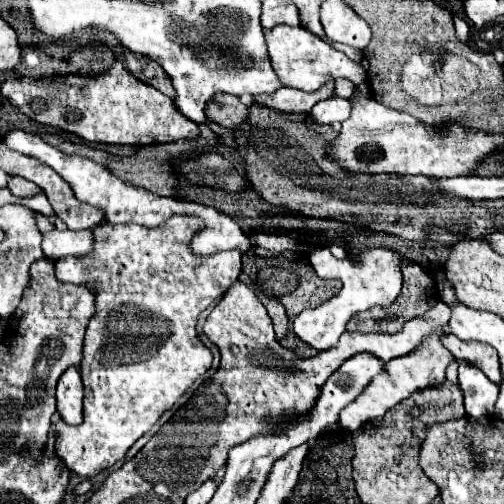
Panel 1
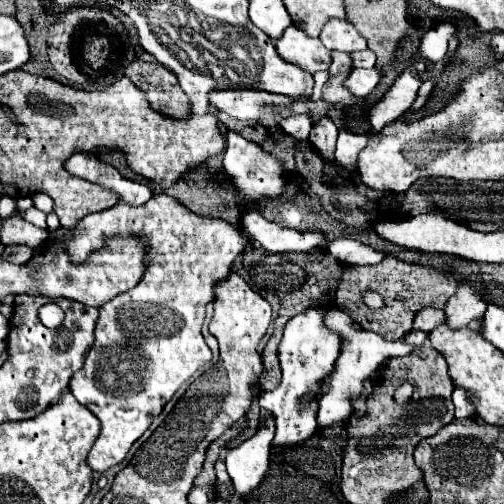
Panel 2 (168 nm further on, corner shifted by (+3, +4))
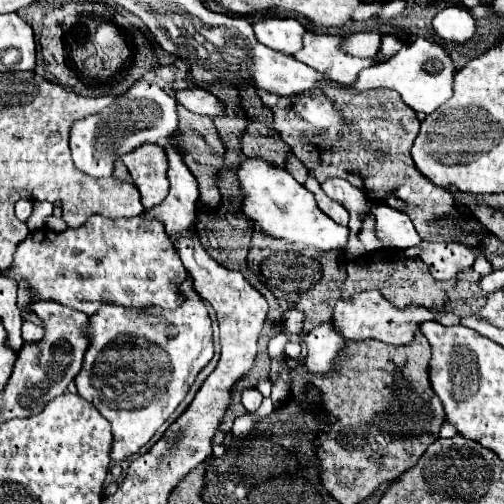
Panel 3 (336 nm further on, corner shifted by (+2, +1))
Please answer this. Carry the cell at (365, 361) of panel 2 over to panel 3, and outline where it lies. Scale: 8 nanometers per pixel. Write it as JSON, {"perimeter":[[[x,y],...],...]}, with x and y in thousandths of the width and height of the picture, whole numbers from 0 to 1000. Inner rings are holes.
{"perimeter":[[[639,641],[631,649],[623,649],[607,673],[603,673],[607,688],[611,688],[611,704],[603,712],[603,728],[615,728],[615,736],[631,736],[631,740],[647,740],[651,732],[659,736],[659,716],[671,700],[675,688],[683,688],[690,677],[679,673],[675,665],[667,665],[663,645]]]}

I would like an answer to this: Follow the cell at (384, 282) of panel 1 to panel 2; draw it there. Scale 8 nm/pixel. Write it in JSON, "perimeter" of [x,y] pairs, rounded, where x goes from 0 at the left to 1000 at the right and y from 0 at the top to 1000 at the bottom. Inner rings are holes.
{"perimeter":[[[617,607],[605,619],[581,627],[562,655],[562,679],[554,683],[554,714],[558,714],[558,730],[562,730],[562,754],[544,774],[520,776],[514,782],[514,806],[538,813],[546,825],[546,837],[550,837],[546,869],[538,877],[542,889],[550,889],[554,881],[605,877],[613,865],[621,865],[621,857],[629,849],[629,837],[625,837],[629,794],[601,802],[601,810],[597,810],[597,802],[589,802],[589,794],[605,778],[629,770],[625,758],[661,734],[661,718],[673,706],[677,667],[669,659],[653,655],[645,643],[645,627],[657,615],[661,615],[661,607],[649,607],[649,611]]]}

